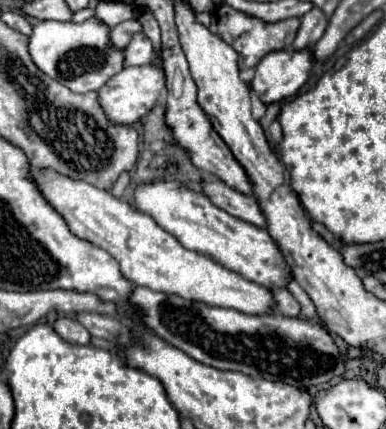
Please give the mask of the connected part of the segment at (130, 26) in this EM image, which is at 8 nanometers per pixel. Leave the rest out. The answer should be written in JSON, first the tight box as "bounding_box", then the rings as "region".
{"bounding_box":[109,18,141,48],"region":[[[137,18],[133,20],[127,20],[127,22],[121,22],[117,26],[111,28],[109,32],[109,42],[115,46],[115,48],[125,48],[129,44],[129,38],[135,34],[135,32],[141,32],[141,22]]]}

